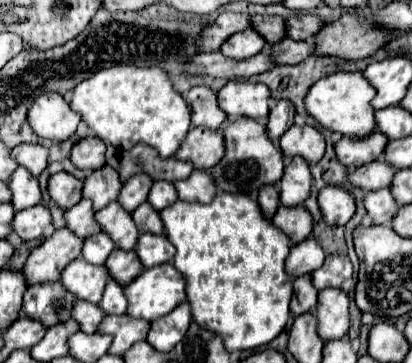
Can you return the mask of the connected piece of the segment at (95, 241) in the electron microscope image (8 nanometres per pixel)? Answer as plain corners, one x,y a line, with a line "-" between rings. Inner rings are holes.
99,232
85,240
83,258
91,264
105,264
107,256
113,252
113,248
115,248
115,244
111,244
111,236
107,236
105,232

